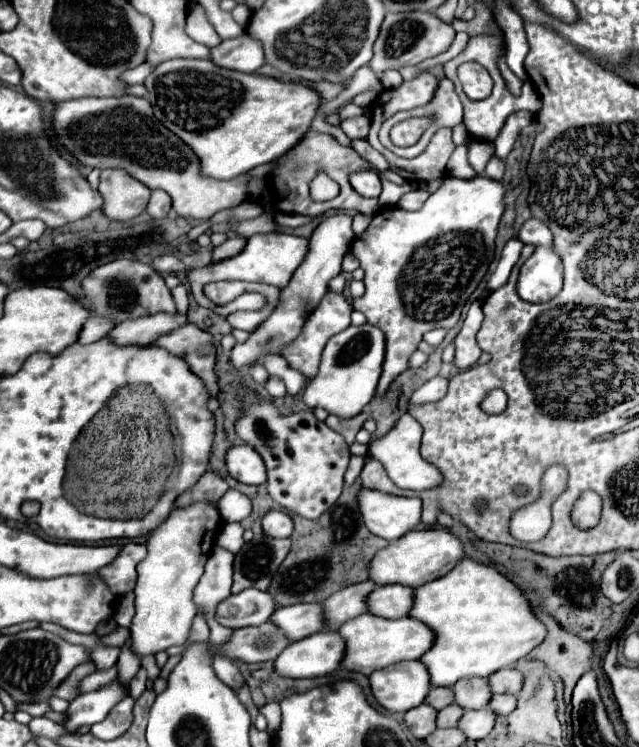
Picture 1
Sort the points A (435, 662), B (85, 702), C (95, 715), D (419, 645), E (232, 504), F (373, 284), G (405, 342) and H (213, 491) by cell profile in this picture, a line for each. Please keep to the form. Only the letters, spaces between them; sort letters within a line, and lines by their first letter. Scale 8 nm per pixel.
A
B C
D
E
F G
H

